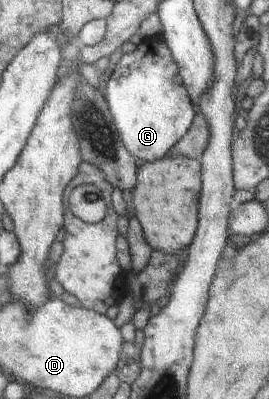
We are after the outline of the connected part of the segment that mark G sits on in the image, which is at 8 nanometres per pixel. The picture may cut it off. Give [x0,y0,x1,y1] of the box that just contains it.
[104,41,194,162]

